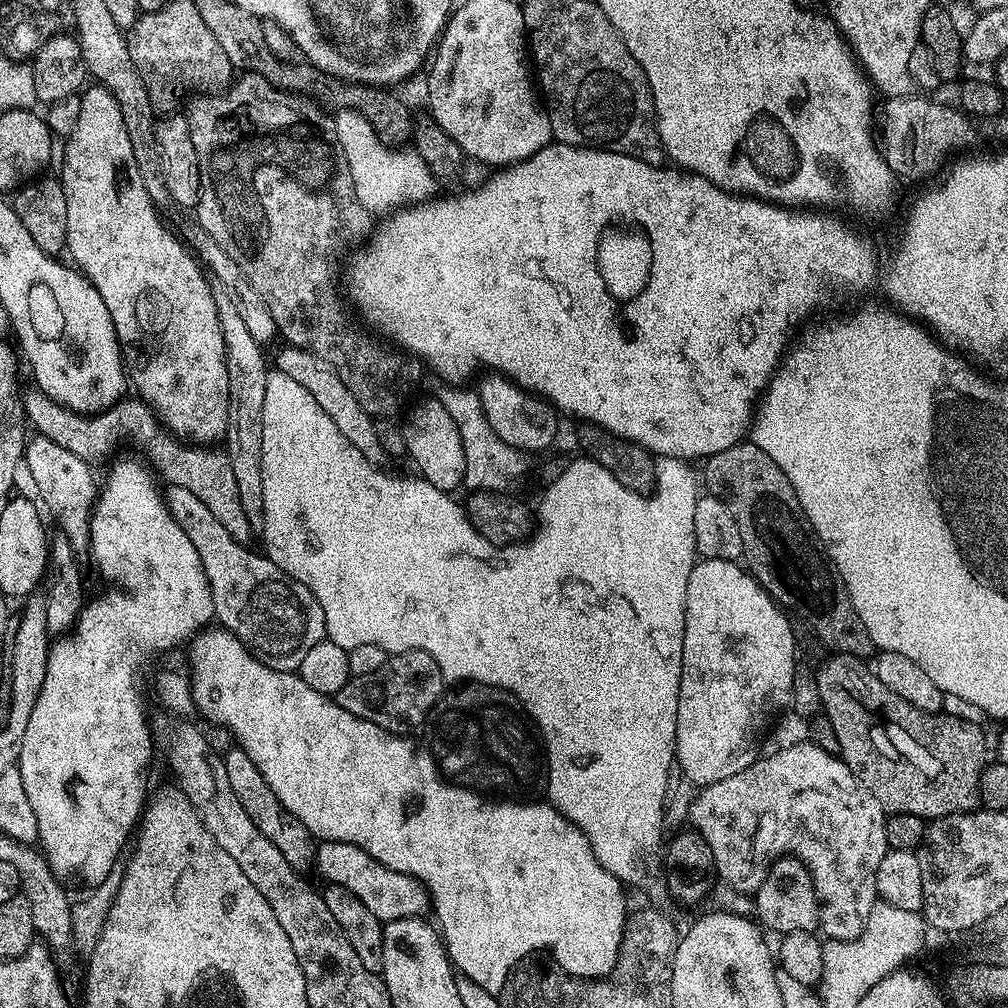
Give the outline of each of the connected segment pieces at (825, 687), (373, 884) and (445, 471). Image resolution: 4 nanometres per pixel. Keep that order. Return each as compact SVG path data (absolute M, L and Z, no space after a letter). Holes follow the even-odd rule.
M836 652L814 672L822 712L834 724L834 729L838 734L838 743L841 746L839 755L844 763L851 768L860 783L880 799L880 803L889 813L909 812L923 818L939 818L953 816L955 812L973 811L980 804L980 774L986 767L983 730L978 725L963 720L960 716L945 716L940 712L934 712L936 762L928 756L928 736L926 736L926 754L920 754L920 750L908 744L896 744L896 738L892 738L894 744L890 744L888 738L880 738L884 736L884 732L866 730L866 722L864 722L866 714L860 714L860 712L862 708L878 710L882 702L888 704L888 700L898 698L898 694L894 694L890 686L882 683L871 667L864 668L864 664L865 661L859 656L852 656L849 652ZM920 756L926 756L926 760L920 762Z
M323 841L314 852L314 868L320 871L320 876L328 884L337 884L352 894L370 910L381 922L410 918L411 916L423 917L430 908L430 897L427 888L410 874L402 874L384 866L353 844L346 842Z
M424 398L405 417L407 453L413 456L428 484L440 491L459 489L467 477L468 459L463 436L443 399Z

